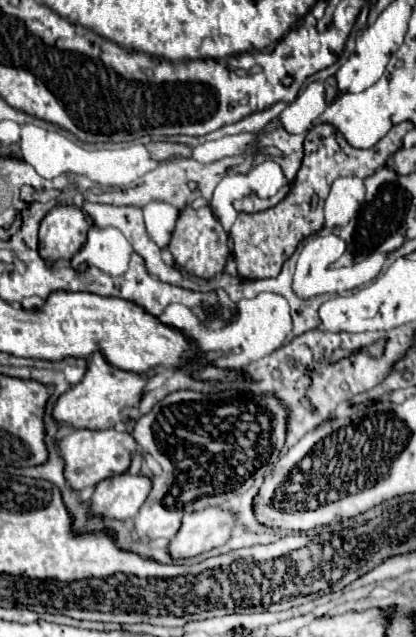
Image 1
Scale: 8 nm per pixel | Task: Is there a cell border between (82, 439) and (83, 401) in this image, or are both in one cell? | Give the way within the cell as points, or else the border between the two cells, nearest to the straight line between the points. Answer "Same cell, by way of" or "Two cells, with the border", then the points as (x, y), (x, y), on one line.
Two cells, with the border (60, 425), (71, 425), (73, 429), (87, 428), (90, 430), (105, 430), (108, 428), (118, 427)

